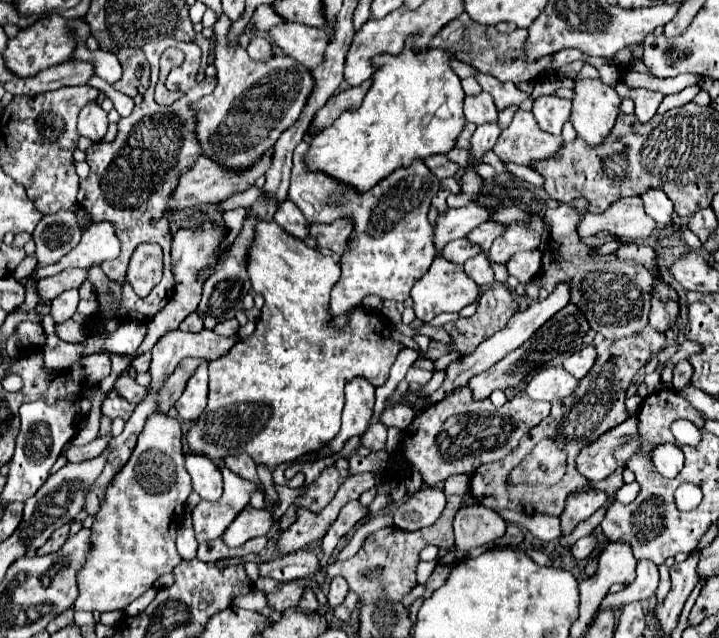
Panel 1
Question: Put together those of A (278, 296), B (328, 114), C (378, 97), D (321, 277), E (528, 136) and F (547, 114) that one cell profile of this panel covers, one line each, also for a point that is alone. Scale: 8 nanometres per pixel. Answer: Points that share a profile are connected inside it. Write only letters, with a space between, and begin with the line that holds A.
A D
B
C
E
F

